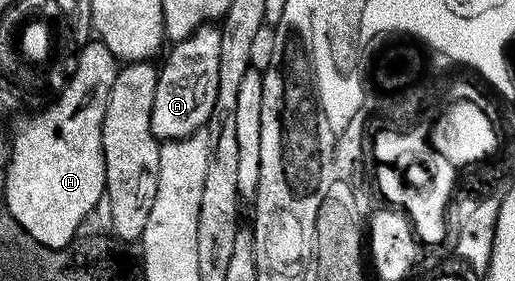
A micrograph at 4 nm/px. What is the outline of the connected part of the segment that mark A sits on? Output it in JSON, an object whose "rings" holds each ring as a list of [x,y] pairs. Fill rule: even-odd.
{"rings":[[[204,24],[185,40],[170,47],[162,69],[158,71],[156,92],[151,112],[152,136],[160,143],[172,142],[198,134],[204,129],[213,112],[215,87],[199,70],[214,72],[221,56],[221,32],[215,24]]]}

